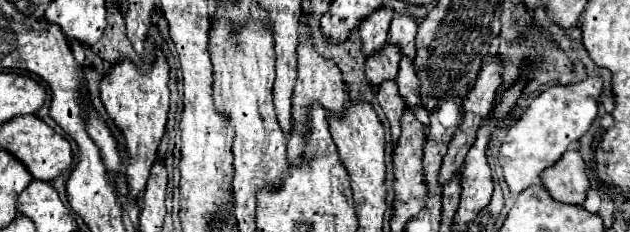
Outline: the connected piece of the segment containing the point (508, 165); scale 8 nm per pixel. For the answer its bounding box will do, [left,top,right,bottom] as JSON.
[499,76,603,192]

